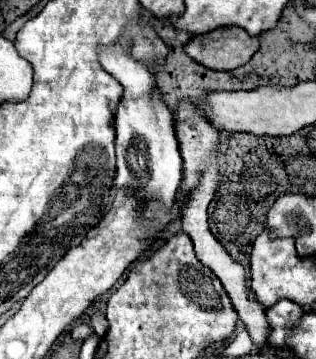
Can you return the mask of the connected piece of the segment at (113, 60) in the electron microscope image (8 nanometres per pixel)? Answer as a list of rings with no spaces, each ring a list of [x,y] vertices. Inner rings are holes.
[[[124,36],[112,48],[100,50],[100,64],[108,74],[112,74],[122,86],[124,96],[116,110],[116,174],[114,188],[124,186],[136,190],[142,196],[156,198],[164,192],[164,208],[172,208],[176,202],[176,192],[182,182],[182,158],[178,152],[178,142],[174,134],[174,116],[160,102],[158,88],[146,66],[134,60],[124,46]]]

